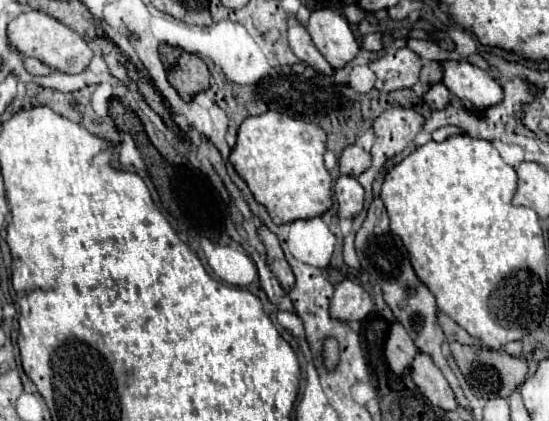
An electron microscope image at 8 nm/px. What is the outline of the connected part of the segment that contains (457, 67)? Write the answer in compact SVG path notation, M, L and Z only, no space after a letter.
M442 60L442 84L460 100L470 102L474 108L488 108L492 104L498 104L502 100L502 88L500 84L492 78L490 72L472 66L470 62L454 62L454 60Z

